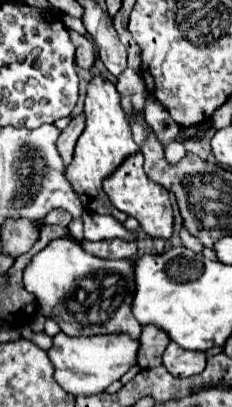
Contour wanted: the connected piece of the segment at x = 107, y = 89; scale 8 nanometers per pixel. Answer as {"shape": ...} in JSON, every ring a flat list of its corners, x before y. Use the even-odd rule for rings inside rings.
{"shape":[[95,76,87,86,83,114,85,114,85,130,77,140,75,156,73,156,73,162,67,166,65,176,71,182,77,196,81,198,85,210,99,212,99,214,111,214,119,222,125,222,127,214,113,208,113,204,109,202,107,194,101,188,105,174,113,172,123,162,123,158,139,152,137,144,133,142,131,128,129,128,129,122,125,118,125,112,121,108,121,96,117,94,115,84,105,82,101,76]]}

